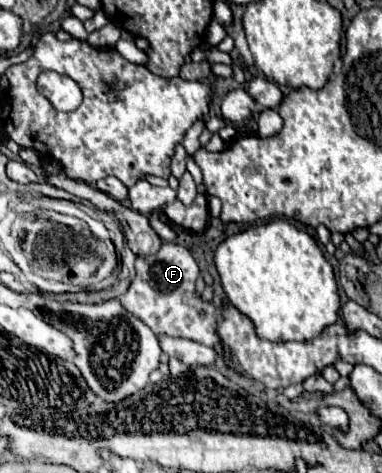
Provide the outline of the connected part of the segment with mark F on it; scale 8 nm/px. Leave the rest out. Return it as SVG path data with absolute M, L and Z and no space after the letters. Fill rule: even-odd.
M163 243L155 255L137 257L135 271L135 279L131 281L127 293L119 297L119 301L127 311L149 325L157 337L185 337L207 347L219 343L217 309L211 301L203 301L195 291L199 267L189 249L177 243Z

